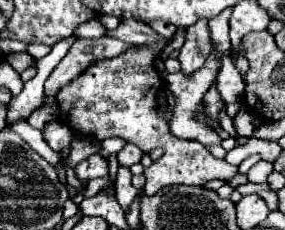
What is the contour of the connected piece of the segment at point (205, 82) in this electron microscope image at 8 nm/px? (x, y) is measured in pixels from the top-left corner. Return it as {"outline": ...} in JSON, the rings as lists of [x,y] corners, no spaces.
{"outline":[[[212,50],[206,64],[202,68],[198,68],[196,72],[192,74],[186,74],[186,72],[176,72],[176,74],[168,74],[166,76],[166,82],[168,82],[168,88],[170,92],[174,94],[174,114],[172,114],[172,124],[170,124],[170,132],[174,132],[174,136],[178,138],[186,138],[186,140],[198,140],[200,144],[204,146],[212,146],[212,144],[220,144],[222,138],[218,136],[218,132],[214,130],[212,124],[206,124],[202,120],[198,120],[198,114],[204,112],[204,94],[208,92],[208,88],[214,84],[216,80],[216,74],[220,70],[220,64],[218,64],[218,50]]]}

